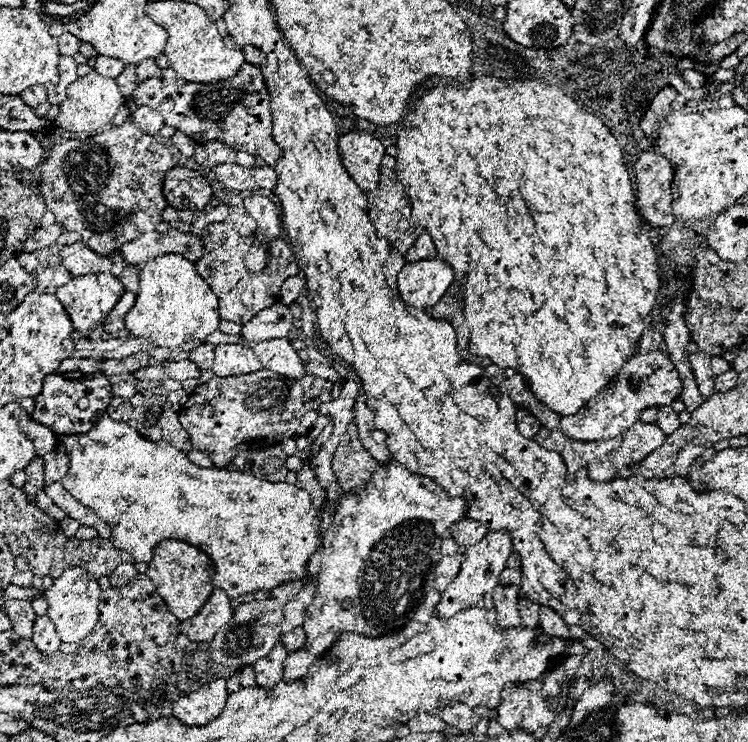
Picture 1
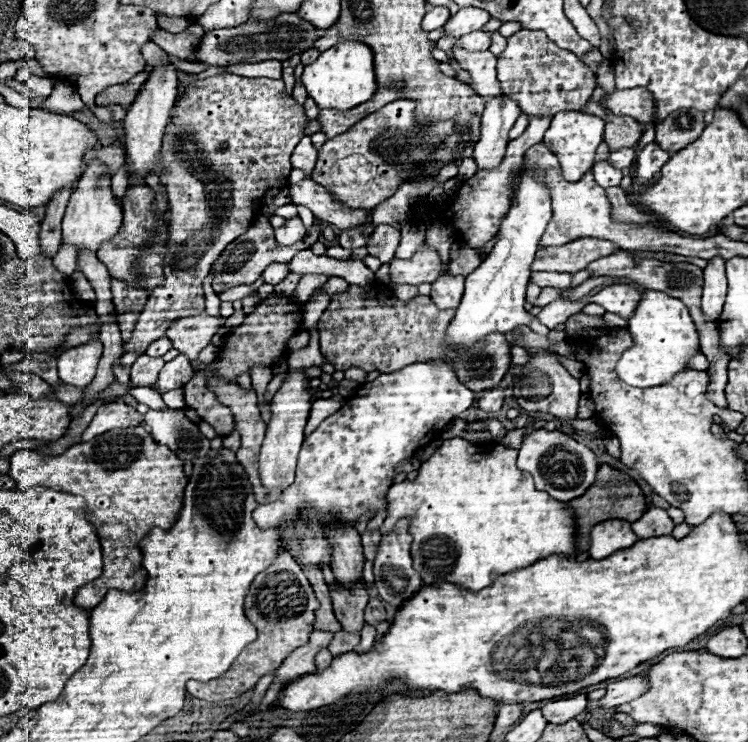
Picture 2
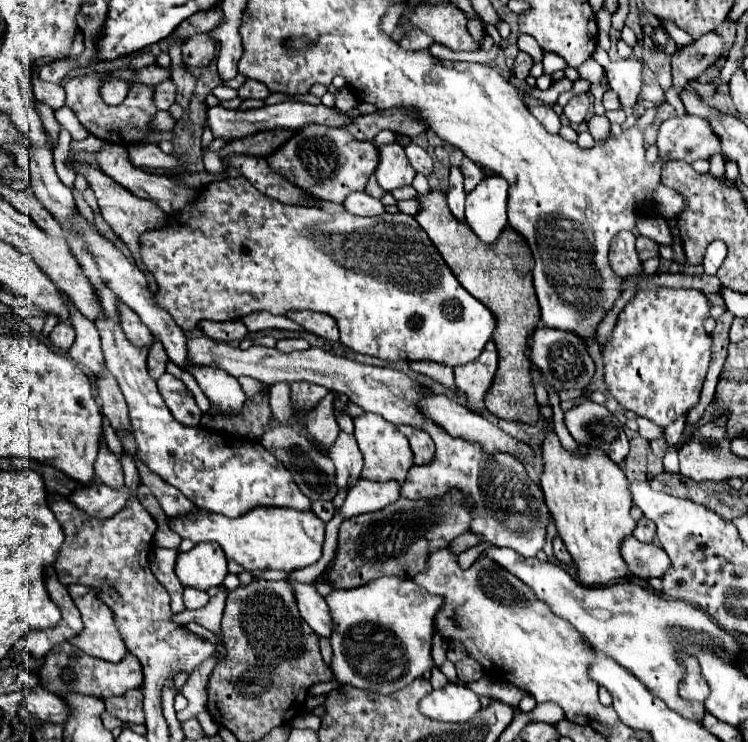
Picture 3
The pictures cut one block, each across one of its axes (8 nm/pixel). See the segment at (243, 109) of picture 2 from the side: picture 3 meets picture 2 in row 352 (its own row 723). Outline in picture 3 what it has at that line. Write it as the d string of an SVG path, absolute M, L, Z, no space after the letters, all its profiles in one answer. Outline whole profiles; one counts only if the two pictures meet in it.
M134 688L122 696L112 696L106 698L106 712L112 716L120 718L122 722L134 722L134 724L144 724L144 714L142 714L142 690Z

